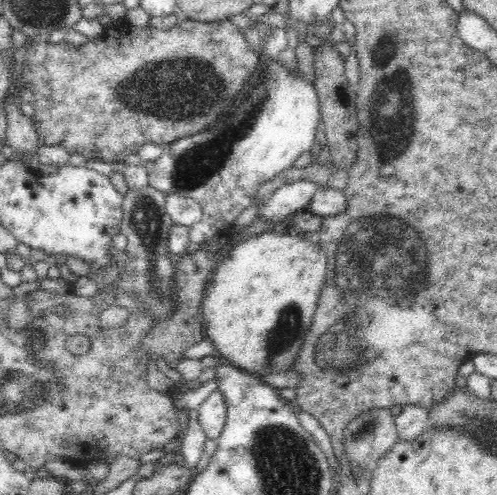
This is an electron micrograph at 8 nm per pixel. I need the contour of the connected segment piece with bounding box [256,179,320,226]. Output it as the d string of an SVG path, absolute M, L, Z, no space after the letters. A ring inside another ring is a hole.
M300 179L286 183L273 192L270 200L260 205L256 216L262 216L263 220L278 222L280 226L283 226L294 212L306 211L312 196L316 194L319 187L312 181Z

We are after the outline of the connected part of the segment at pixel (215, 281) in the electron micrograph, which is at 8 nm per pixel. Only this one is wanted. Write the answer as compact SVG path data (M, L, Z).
M270 229L259 235L252 235L250 238L245 237L240 239L240 243L236 244L228 253L220 256L219 264L214 270L213 275L208 282L203 299L201 302L201 316L204 321L206 335L215 345L216 354L221 360L229 362L234 366L242 369L256 377L261 378L266 372L280 372L280 370L293 370L293 364L297 359L298 351L301 349L305 334L312 324L320 293L328 278L328 270L330 266L327 264L327 254L324 247L318 244L313 244L310 240L306 240L300 234L288 232L285 229Z

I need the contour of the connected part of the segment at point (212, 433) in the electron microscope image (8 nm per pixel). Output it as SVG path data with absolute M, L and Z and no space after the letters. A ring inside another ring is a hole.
M216 389L196 409L193 414L194 424L204 430L208 440L216 442L224 429L226 414L224 395Z

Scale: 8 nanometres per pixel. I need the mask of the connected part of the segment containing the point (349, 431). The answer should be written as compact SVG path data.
M370 408L350 420L345 429L344 449L346 462L354 477L362 470L376 470L376 460L392 450L398 442L399 434L395 428L395 418L388 408Z

